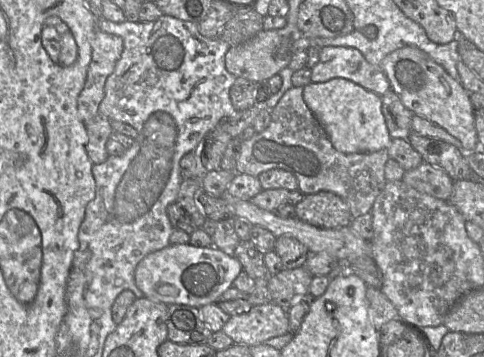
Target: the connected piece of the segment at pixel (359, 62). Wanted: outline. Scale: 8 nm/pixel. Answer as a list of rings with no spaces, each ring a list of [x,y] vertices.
[[[326,46],[320,49],[319,61],[311,69],[311,80],[322,83],[333,78],[350,80],[379,96],[391,89],[381,68],[371,65],[356,48]]]

